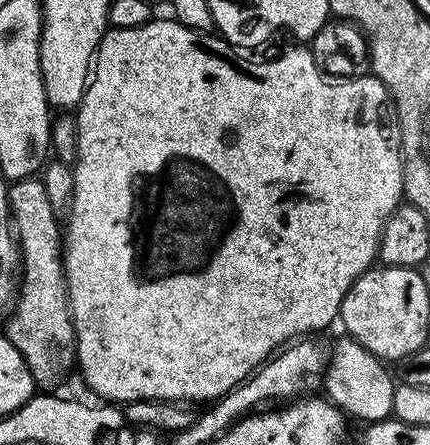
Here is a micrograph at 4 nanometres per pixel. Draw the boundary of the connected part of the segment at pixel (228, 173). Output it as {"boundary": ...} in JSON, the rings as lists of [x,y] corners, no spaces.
{"boundary":[[[167,16],[167,18],[160,18],[160,19],[158,19],[158,18],[159,18],[159,17],[157,17],[157,18],[156,18],[156,19],[155,19],[155,20],[149,20],[149,22],[147,22],[147,23],[146,23],[146,24],[142,24],[142,25],[141,25],[141,26],[139,26],[139,27],[138,27],[138,28],[126,28],[126,29],[125,29],[125,30],[118,30],[118,29],[115,29],[115,28],[112,28],[112,29],[109,29],[109,30],[108,30],[108,31],[107,31],[107,33],[105,33],[105,35],[104,35],[104,38],[103,38],[103,39],[102,39],[102,41],[101,41],[101,42],[100,42],[100,46],[99,46],[99,48],[98,48],[98,49],[97,49],[97,50],[96,50],[96,56],[95,56],[95,59],[94,59],[94,65],[93,65],[93,67],[92,67],[92,69],[91,69],[91,71],[90,71],[90,77],[89,77],[89,80],[88,80],[88,86],[87,86],[87,87],[86,87],[86,89],[85,89],[85,90],[84,90],[84,95],[83,95],[83,96],[82,96],[82,100],[81,100],[81,101],[80,101],[80,104],[79,104],[79,106],[77,106],[77,107],[76,107],[76,109],[75,109],[75,111],[74,111],[74,119],[75,119],[75,122],[76,122],[76,134],[77,134],[77,156],[76,156],[76,161],[75,161],[75,163],[74,163],[74,169],[73,169],[73,171],[72,171],[72,175],[73,175],[73,176],[74,176],[74,192],[73,192],[73,193],[72,193],[72,204],[71,204],[71,206],[69,206],[69,207],[68,207],[68,209],[67,209],[67,211],[66,211],[66,217],[68,217],[68,226],[67,226],[67,222],[66,222],[66,229],[65,229],[65,230],[64,230],[64,231],[63,231],[63,234],[62,234],[62,261],[63,261],[63,264],[64,264],[64,284],[65,284],[65,286],[67,286],[67,287],[68,287],[68,307],[69,307],[69,308],[70,308],[70,312],[71,312],[71,313],[72,313],[72,323],[73,323],[73,324],[74,324],[74,328],[75,328],[75,329],[76,329],[76,366],[77,366],[77,367],[78,367],[78,374],[79,374],[79,370],[80,370],[80,374],[81,374],[81,376],[82,376],[82,377],[84,377],[84,382],[85,382],[85,384],[86,384],[86,385],[88,385],[88,386],[89,386],[89,388],[90,388],[90,389],[92,389],[92,390],[93,390],[93,392],[94,392],[94,393],[96,393],[96,394],[97,394],[97,396],[98,396],[98,397],[100,397],[100,398],[97,398],[97,399],[100,399],[100,400],[103,400],[103,401],[104,401],[104,402],[105,402],[105,403],[108,403],[108,404],[131,404],[131,403],[134,403],[134,402],[178,402],[178,403],[181,403],[181,404],[193,404],[193,403],[192,403],[192,402],[204,402],[204,403],[200,403],[200,404],[211,404],[211,403],[213,403],[213,402],[215,402],[215,401],[216,401],[216,399],[218,399],[218,398],[222,398],[222,397],[224,397],[224,395],[225,395],[225,394],[228,394],[228,393],[229,393],[229,392],[231,392],[231,390],[232,390],[232,389],[234,389],[234,387],[235,387],[235,386],[238,386],[238,385],[240,385],[240,383],[241,383],[241,382],[243,382],[243,381],[244,381],[244,379],[245,379],[245,378],[247,378],[247,377],[249,377],[249,375],[251,375],[251,374],[252,374],[252,373],[253,373],[253,372],[255,372],[255,371],[257,371],[257,370],[259,370],[259,369],[260,369],[260,367],[261,367],[261,366],[263,366],[263,365],[264,365],[264,363],[265,363],[265,362],[267,362],[267,361],[268,361],[268,359],[269,359],[269,358],[271,358],[271,357],[273,357],[273,355],[275,355],[275,354],[276,354],[276,353],[277,353],[277,351],[279,351],[279,350],[280,350],[280,349],[281,349],[281,347],[283,347],[283,346],[284,346],[284,345],[285,345],[285,344],[288,344],[288,343],[291,343],[291,342],[292,342],[292,341],[293,341],[293,340],[296,340],[296,339],[299,339],[299,338],[300,338],[300,337],[301,337],[301,336],[304,336],[304,335],[308,335],[308,336],[312,336],[312,335],[315,335],[315,334],[316,334],[316,333],[317,333],[317,332],[324,332],[324,331],[320,331],[320,330],[324,330],[324,329],[326,329],[326,328],[327,328],[327,326],[328,326],[328,325],[330,325],[330,324],[331,324],[331,322],[332,322],[332,321],[333,321],[333,322],[334,322],[334,323],[335,323],[335,322],[336,322],[336,321],[337,321],[337,319],[339,319],[339,317],[340,317],[340,305],[341,305],[341,304],[342,304],[342,300],[343,300],[343,299],[344,299],[344,297],[345,297],[345,296],[347,296],[347,295],[348,295],[348,289],[350,289],[350,288],[351,288],[351,286],[353,286],[353,285],[354,285],[354,283],[355,283],[355,282],[357,282],[357,280],[358,280],[358,279],[360,279],[360,277],[362,277],[362,275],[363,275],[363,274],[364,274],[364,273],[365,273],[365,272],[367,272],[367,270],[371,270],[371,269],[373,269],[373,266],[374,266],[374,263],[375,263],[375,262],[376,262],[376,261],[377,261],[377,258],[378,258],[378,255],[379,255],[379,253],[380,253],[380,237],[381,237],[381,236],[383,236],[383,234],[384,234],[384,225],[385,225],[385,224],[386,224],[386,220],[387,220],[387,219],[388,219],[388,218],[389,218],[389,217],[390,217],[390,215],[391,215],[391,214],[393,214],[393,212],[394,212],[394,211],[395,211],[395,210],[396,210],[396,208],[397,208],[397,206],[399,206],[399,205],[401,205],[401,202],[402,202],[402,199],[403,199],[403,198],[404,198],[404,152],[403,152],[403,150],[401,150],[401,149],[400,149],[400,125],[399,125],[399,124],[398,124],[398,120],[397,120],[397,119],[396,119],[396,109],[394,109],[394,107],[393,107],[393,106],[392,106],[392,98],[391,98],[391,96],[389,96],[389,94],[388,94],[388,89],[387,89],[387,88],[386,88],[386,87],[385,87],[385,86],[384,86],[384,85],[382,85],[382,83],[380,83],[380,82],[379,82],[379,81],[378,81],[378,79],[376,79],[376,77],[375,77],[375,76],[365,76],[365,77],[363,77],[363,78],[341,78],[341,79],[339,79],[339,80],[333,80],[333,79],[332,79],[332,78],[331,78],[331,77],[329,77],[329,75],[327,75],[327,74],[325,74],[325,73],[324,73],[324,71],[323,71],[323,70],[321,70],[321,69],[320,69],[320,67],[319,67],[319,66],[317,66],[317,64],[316,64],[316,61],[315,61],[315,60],[314,60],[314,56],[313,56],[313,55],[312,55],[312,51],[311,51],[311,49],[308,49],[308,48],[305,48],[305,47],[304,47],[304,46],[303,46],[303,45],[300,45],[300,44],[296,44],[296,45],[294,45],[294,46],[296,46],[296,47],[294,47],[294,48],[293,48],[293,50],[288,50],[288,51],[286,51],[286,52],[285,52],[285,54],[284,54],[284,55],[282,55],[282,56],[281,56],[281,58],[276,58],[276,59],[274,59],[274,60],[273,60],[273,62],[251,62],[251,60],[250,60],[250,59],[248,59],[248,58],[239,58],[239,56],[238,56],[238,55],[240,55],[240,54],[239,54],[239,53],[237,53],[237,51],[236,51],[236,50],[235,50],[235,49],[233,49],[233,47],[232,47],[232,46],[230,46],[230,45],[229,45],[229,44],[228,44],[228,42],[226,42],[226,41],[225,41],[225,40],[224,40],[224,38],[222,38],[222,37],[220,37],[220,36],[217,36],[217,35],[216,35],[216,34],[215,34],[215,33],[212,33],[212,32],[209,32],[209,33],[200,33],[200,32],[199,32],[199,31],[197,31],[197,30],[191,30],[191,29],[190,29],[190,28],[188,28],[188,27],[184,27],[184,26],[183,26],[183,24],[181,24],[181,23],[180,23],[180,22],[178,22],[178,21],[175,21],[175,20],[173,20],[173,19],[172,19],[172,18],[171,18],[171,17],[168,17],[168,16]]]}

